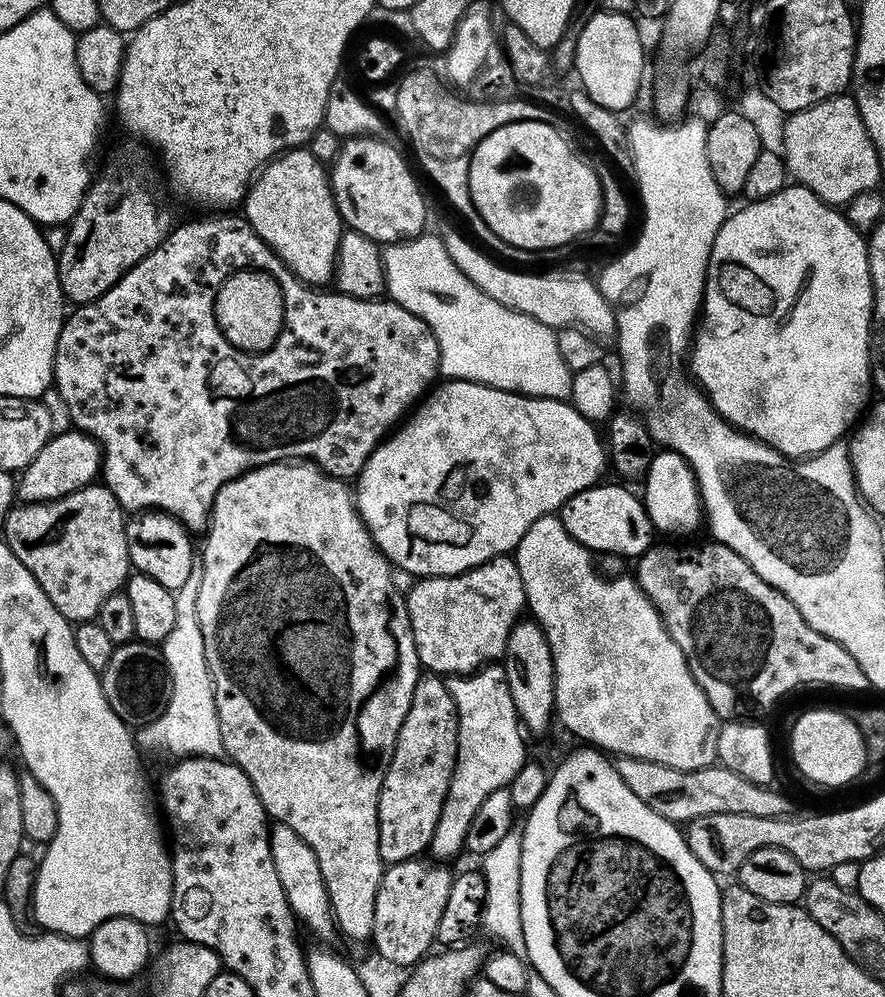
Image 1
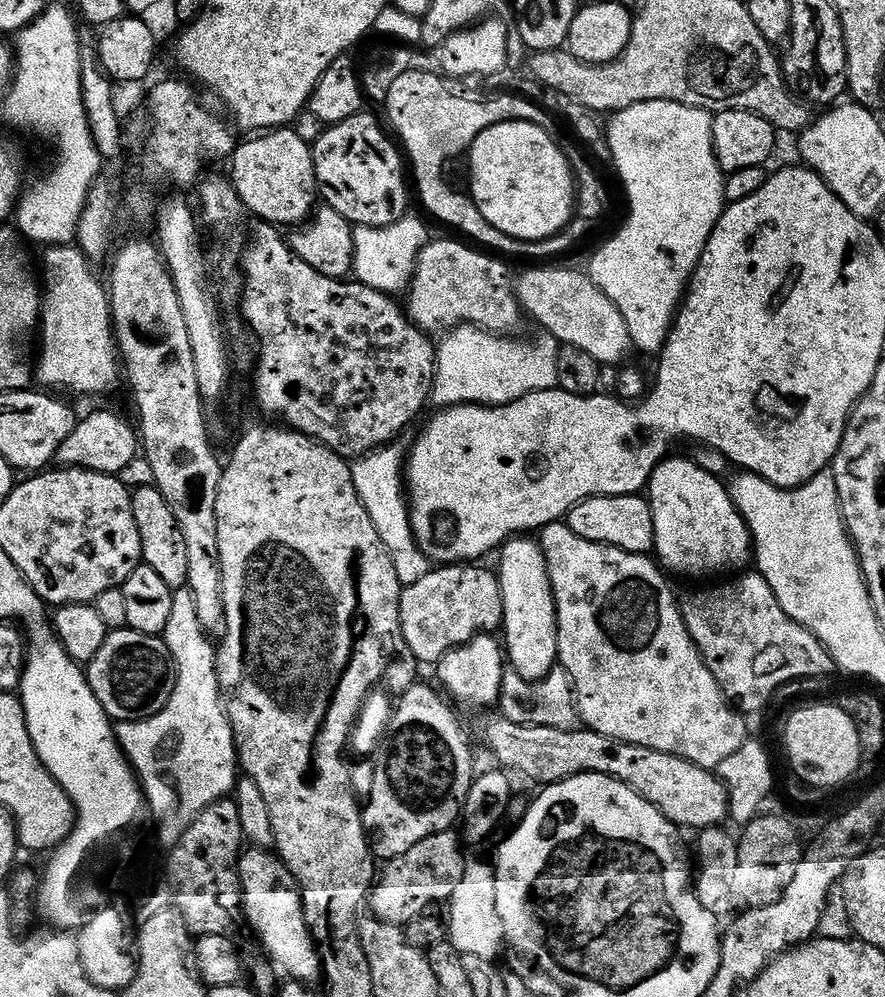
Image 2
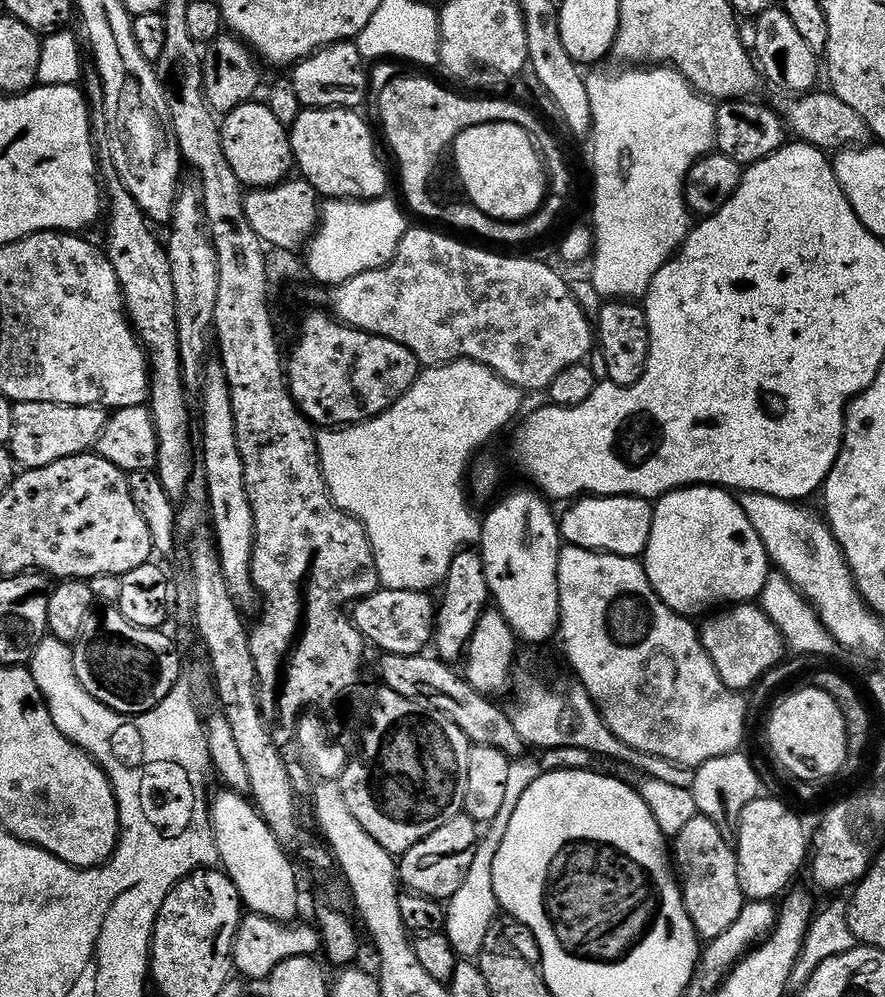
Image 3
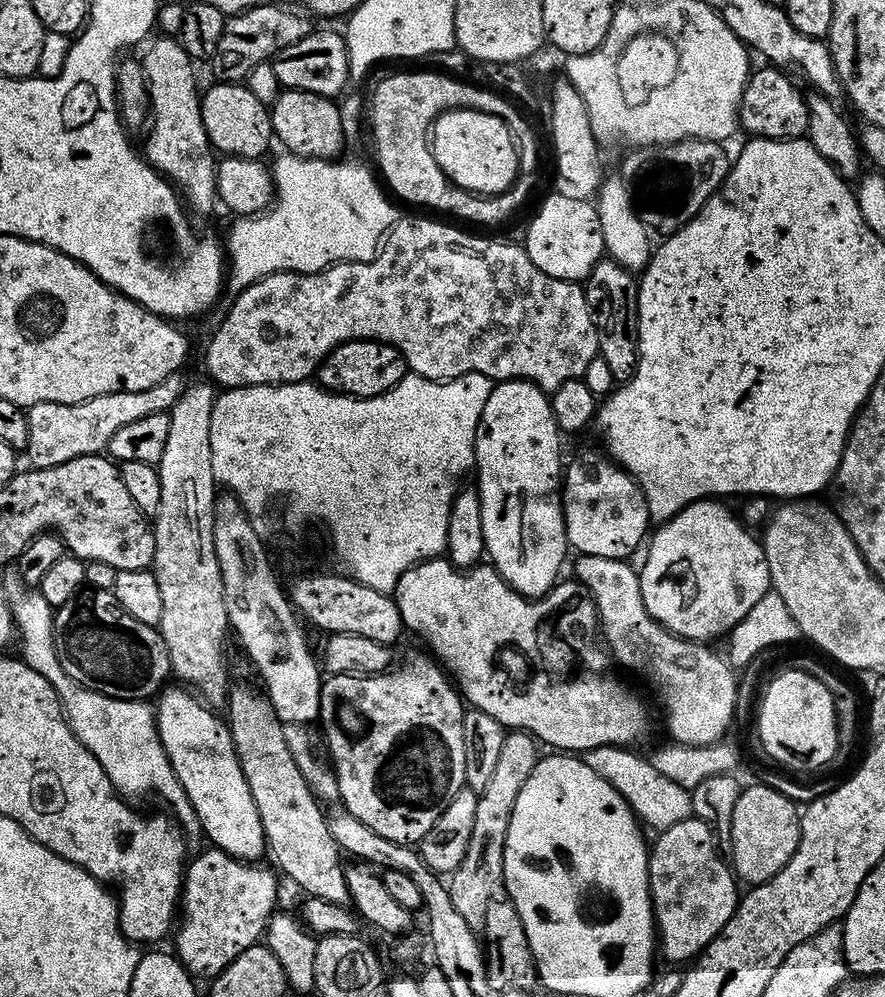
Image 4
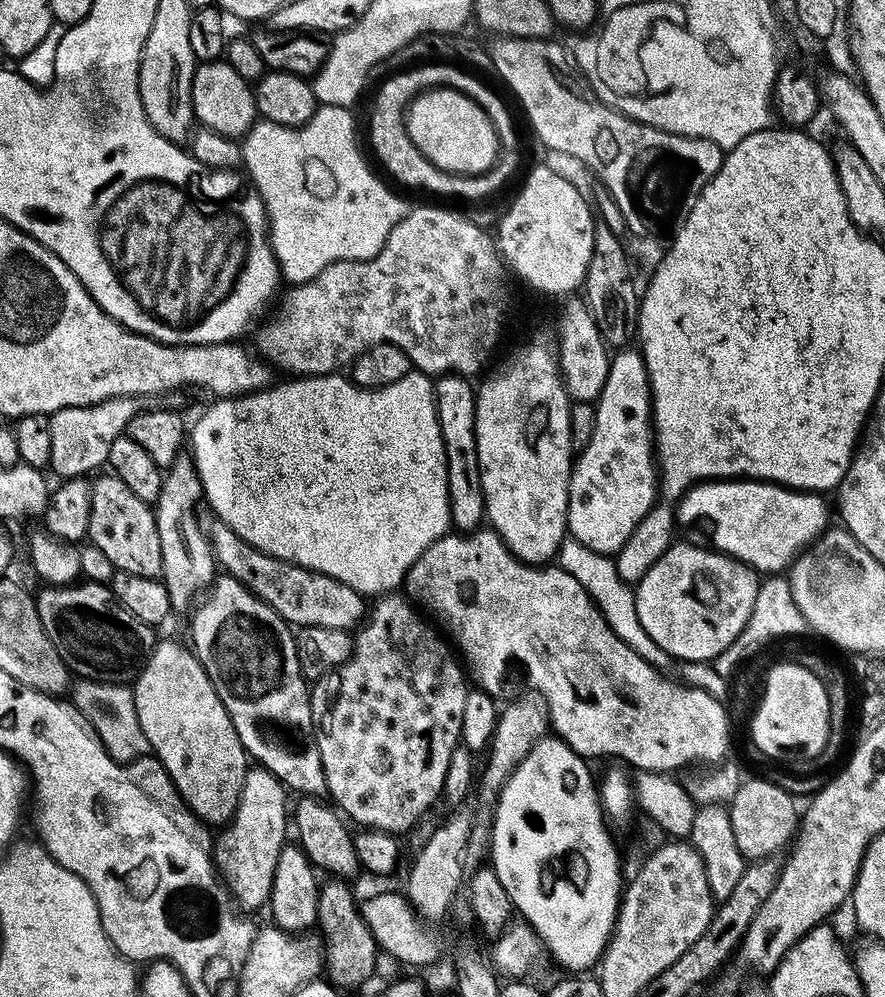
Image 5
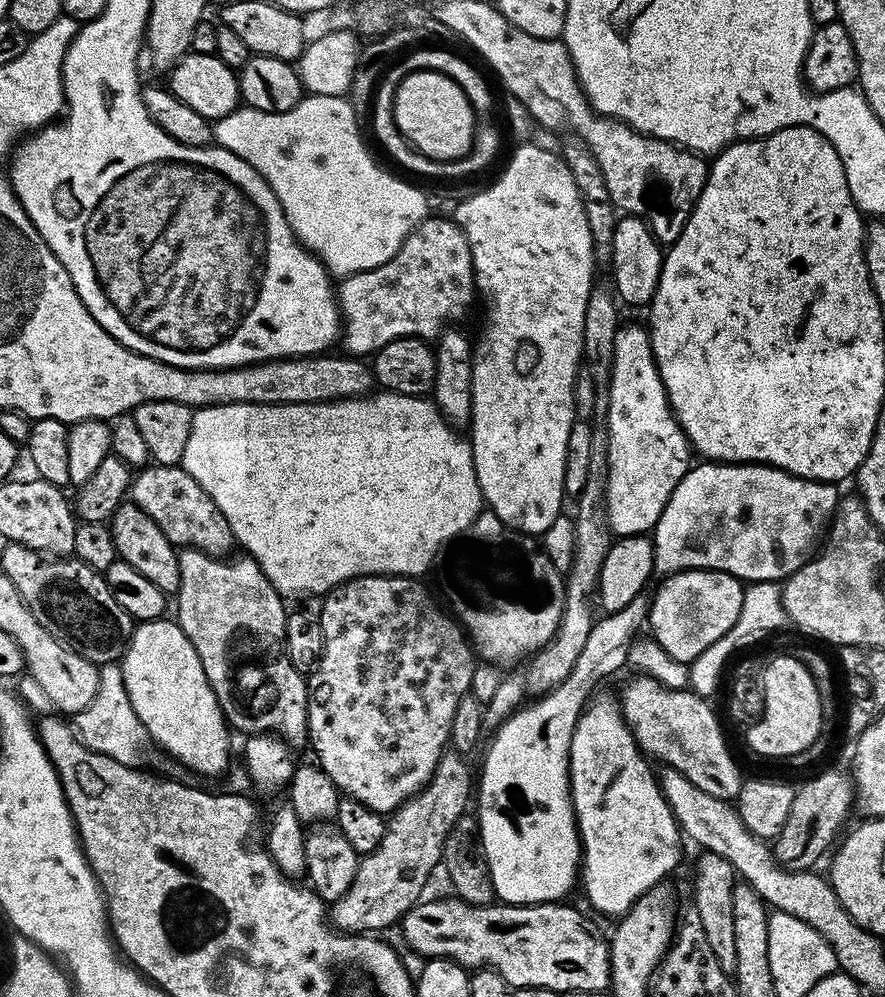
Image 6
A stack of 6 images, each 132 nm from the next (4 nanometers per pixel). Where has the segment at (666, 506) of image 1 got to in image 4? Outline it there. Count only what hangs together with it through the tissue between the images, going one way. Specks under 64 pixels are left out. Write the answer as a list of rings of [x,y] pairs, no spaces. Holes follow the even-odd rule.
[[[716,498],[696,500],[674,518],[659,525],[647,541],[644,565],[638,568],[646,610],[662,627],[687,640],[712,642],[723,632],[724,635],[731,633],[737,622],[750,614],[750,606],[769,592],[772,583],[763,543],[757,537],[755,540],[747,532],[745,521],[724,504],[727,503]]]

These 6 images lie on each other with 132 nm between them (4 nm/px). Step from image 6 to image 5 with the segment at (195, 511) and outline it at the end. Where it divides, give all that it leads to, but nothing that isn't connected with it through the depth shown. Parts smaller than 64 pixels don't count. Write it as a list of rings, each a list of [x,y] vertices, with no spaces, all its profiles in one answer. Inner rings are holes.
[[[213,519],[211,523],[212,525],[207,525],[206,531],[208,541],[212,543],[212,552],[216,555],[217,565],[242,586],[249,588],[262,602],[269,604],[283,620],[288,621],[289,625],[295,626],[297,629],[306,626],[330,626],[331,628],[352,630],[365,619],[365,597],[361,596],[359,592],[355,592],[350,586],[330,578],[326,574],[311,572],[309,568],[299,568],[296,564],[286,562],[282,558],[274,558],[270,554],[250,546],[242,538],[238,538],[238,534],[234,534],[234,530],[230,530],[230,526],[226,526],[226,522]]]

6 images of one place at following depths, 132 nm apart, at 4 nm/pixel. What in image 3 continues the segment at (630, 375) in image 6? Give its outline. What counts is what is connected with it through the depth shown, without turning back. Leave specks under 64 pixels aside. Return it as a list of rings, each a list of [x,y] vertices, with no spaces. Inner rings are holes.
[[[581,495],[567,505],[564,513],[559,513],[560,538],[564,544],[592,548],[595,552],[613,552],[619,556],[639,557],[650,538],[652,504],[640,496],[594,496]]]

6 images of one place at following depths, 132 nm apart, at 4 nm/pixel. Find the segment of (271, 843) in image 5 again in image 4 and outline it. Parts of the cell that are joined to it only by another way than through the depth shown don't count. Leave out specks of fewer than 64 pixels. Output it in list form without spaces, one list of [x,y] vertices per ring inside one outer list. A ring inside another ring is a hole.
[[[208,846],[205,852],[187,861],[178,905],[178,927],[174,932],[174,955],[193,977],[216,977],[242,950],[254,946],[265,935],[268,919],[278,908],[277,873],[271,867],[256,867],[260,866],[234,858],[215,846]]]

